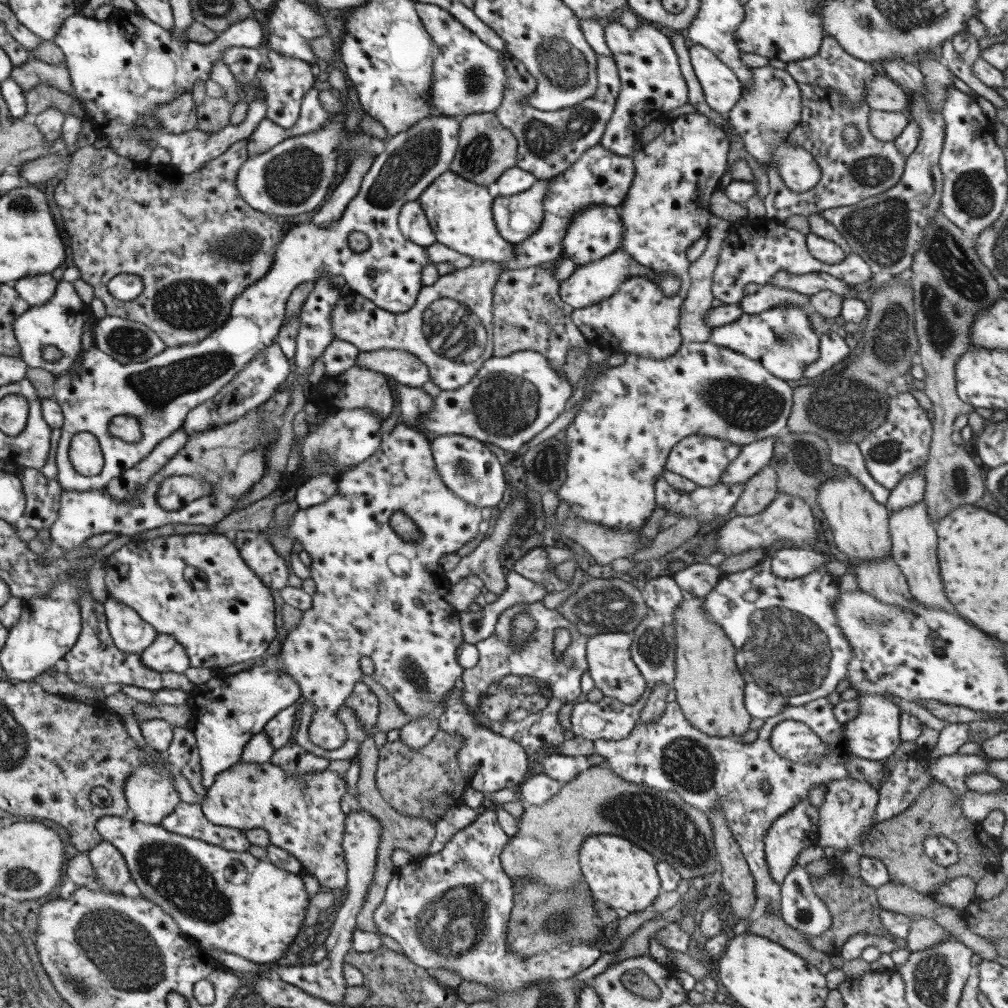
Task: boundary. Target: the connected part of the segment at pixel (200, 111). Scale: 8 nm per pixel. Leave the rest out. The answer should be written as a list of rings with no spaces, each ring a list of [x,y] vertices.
[[[205,98],[197,106],[197,130],[205,134],[221,132],[229,126],[229,104],[225,98]]]

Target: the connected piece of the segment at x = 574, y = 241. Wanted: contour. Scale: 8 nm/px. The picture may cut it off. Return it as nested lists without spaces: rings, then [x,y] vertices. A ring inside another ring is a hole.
[[[591,206],[575,216],[571,224],[567,226],[567,234],[563,236],[563,256],[573,260],[577,266],[589,264],[593,260],[599,260],[615,250],[621,248],[621,240],[625,236],[627,228],[623,226],[621,212],[619,208],[601,208],[601,206]]]

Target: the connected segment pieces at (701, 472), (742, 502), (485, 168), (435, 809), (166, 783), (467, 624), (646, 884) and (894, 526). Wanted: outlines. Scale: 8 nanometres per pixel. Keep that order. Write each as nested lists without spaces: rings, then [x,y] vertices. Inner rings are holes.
[[[689,434],[687,438],[679,440],[669,456],[667,456],[667,472],[675,472],[679,476],[685,476],[687,480],[693,480],[697,486],[715,486],[723,480],[723,474],[725,470],[731,466],[731,462],[739,456],[741,452],[741,444],[735,444],[735,442],[729,442],[729,440],[719,440],[715,436],[705,436],[705,434]]]
[[[767,464],[745,482],[733,510],[737,516],[757,516],[777,498],[777,494],[777,472]]]
[[[471,114],[461,118],[457,126],[457,150],[453,162],[449,164],[449,172],[461,176],[467,182],[487,188],[489,184],[495,184],[495,180],[505,170],[515,166],[515,154],[517,142],[511,132],[507,132],[507,128],[499,126],[495,114]]]
[[[439,730],[423,748],[409,748],[405,742],[387,742],[379,748],[379,762],[375,772],[375,786],[379,796],[399,814],[409,818],[437,822],[447,810],[461,802],[461,794],[467,788],[467,778],[459,768],[457,752],[463,746],[463,738]]]
[[[115,692],[115,694],[109,694],[107,696],[107,708],[111,714],[117,714],[123,722],[123,728],[125,732],[133,738],[133,742],[149,756],[145,760],[141,760],[133,772],[125,778],[123,782],[123,796],[125,796],[125,802],[127,802],[127,808],[129,808],[129,816],[141,820],[143,824],[153,824],[157,826],[165,816],[169,816],[177,804],[181,802],[179,800],[179,792],[175,790],[173,786],[173,768],[171,764],[165,760],[165,752],[157,752],[155,748],[147,746],[145,738],[141,736],[141,730],[139,730],[139,722],[133,718],[133,702],[131,698],[127,698],[123,692]]]
[[[509,572],[505,576],[505,592],[491,604],[487,604],[483,610],[479,612],[461,612],[459,614],[459,626],[461,626],[461,640],[463,644],[477,644],[485,638],[489,638],[493,634],[493,626],[495,620],[499,618],[499,614],[503,614],[507,608],[511,608],[513,602],[513,578],[517,576],[517,572]]]
[[[587,836],[579,850],[579,868],[589,890],[597,900],[605,902],[619,914],[635,914],[653,906],[661,894],[661,880],[657,878],[655,864],[657,860],[649,852],[621,836]]]
[[[921,500],[913,508],[893,512],[889,516],[889,534],[891,534],[891,558],[905,576],[911,598],[923,608],[959,616],[959,612],[951,608],[949,600],[943,594],[943,586],[937,572],[937,558],[935,558],[935,528],[925,512],[925,502]]]

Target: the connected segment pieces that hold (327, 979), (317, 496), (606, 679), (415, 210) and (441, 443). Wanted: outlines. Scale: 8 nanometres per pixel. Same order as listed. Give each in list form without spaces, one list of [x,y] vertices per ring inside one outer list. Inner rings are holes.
[[[351,812],[345,818],[345,830],[343,830],[343,858],[347,862],[347,888],[349,894],[345,896],[343,904],[339,906],[339,910],[335,912],[335,916],[331,916],[331,922],[327,926],[327,934],[323,938],[323,946],[327,950],[327,956],[321,962],[309,964],[309,966],[279,966],[277,968],[277,976],[287,982],[293,984],[297,988],[301,988],[303,992],[323,998],[327,1002],[343,1002],[343,994],[345,994],[345,980],[343,980],[343,966],[345,966],[345,954],[351,950],[351,936],[355,930],[355,918],[361,912],[361,906],[365,902],[365,894],[367,888],[371,884],[371,876],[375,870],[375,862],[377,862],[377,846],[381,840],[381,824],[367,812]]]
[[[329,474],[313,476],[309,478],[295,494],[295,502],[299,508],[313,508],[319,504],[325,504],[331,496],[339,492],[337,488],[337,478]]]
[[[619,632],[619,634],[599,634],[599,636],[591,636],[587,638],[587,668],[589,668],[589,676],[595,684],[595,688],[603,694],[603,698],[615,698],[623,704],[635,704],[645,690],[645,682],[639,674],[639,670],[635,668],[635,664],[631,662],[631,654],[629,654],[629,634]]]
[[[419,202],[403,204],[397,222],[399,222],[399,230],[407,242],[417,244],[421,248],[429,248],[431,244],[435,244],[435,234],[431,230],[427,216]]]
[[[437,436],[431,444],[431,454],[433,454],[433,462],[435,462],[435,468],[443,480],[443,484],[455,492],[455,496],[459,496],[461,500],[477,506],[477,508],[491,508],[491,506],[497,506],[503,498],[503,490],[505,490],[505,470],[501,468],[501,464],[497,462],[495,454],[489,452],[481,440],[475,440],[475,438],[469,438],[469,436]],[[459,460],[465,460],[467,462],[467,470],[465,474],[459,474],[455,464]]]

